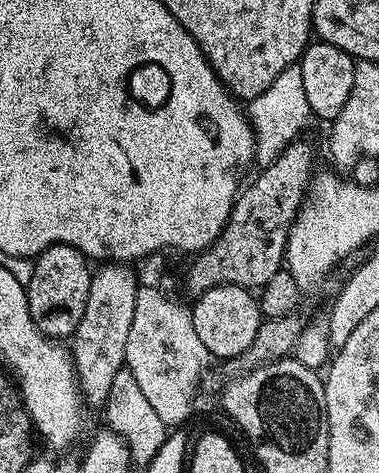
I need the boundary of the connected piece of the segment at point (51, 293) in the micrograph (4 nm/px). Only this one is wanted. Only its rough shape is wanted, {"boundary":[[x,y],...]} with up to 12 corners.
{"boundary":[[70,244],[36,257],[25,297],[42,336],[72,337],[91,290]]}

